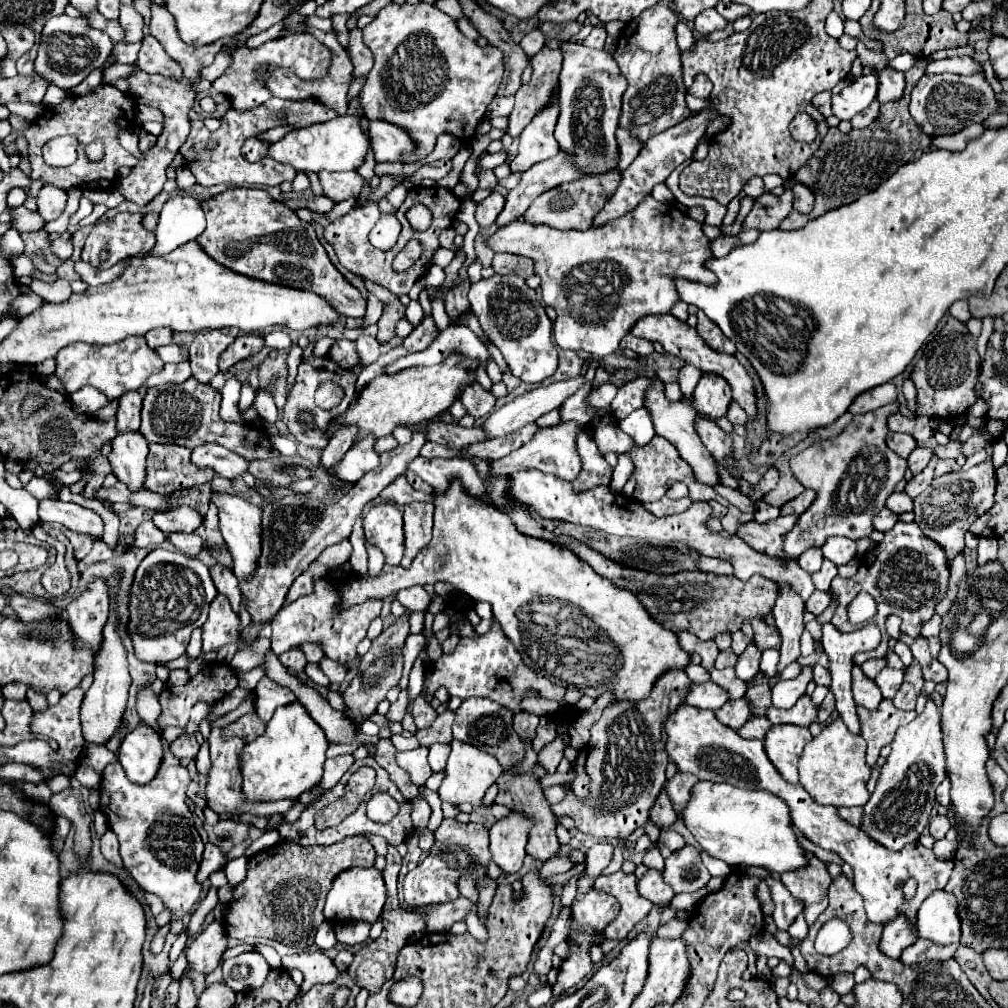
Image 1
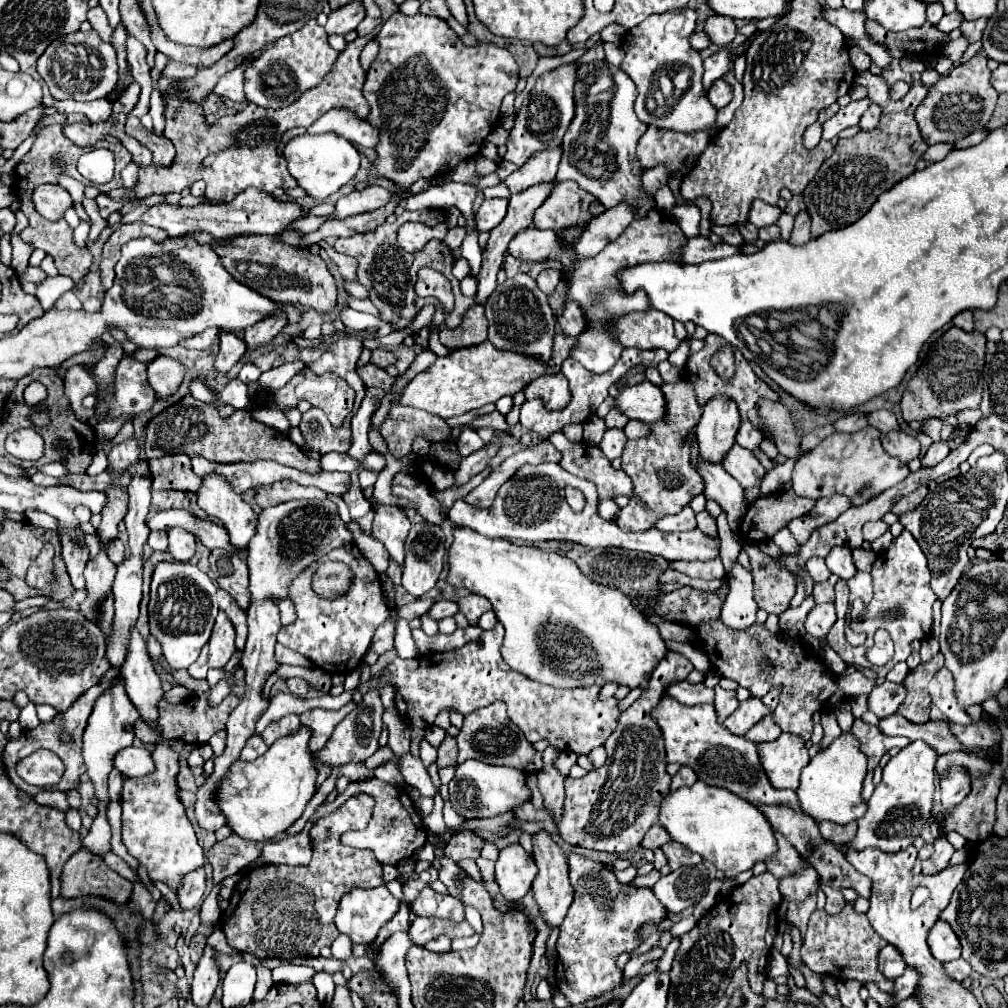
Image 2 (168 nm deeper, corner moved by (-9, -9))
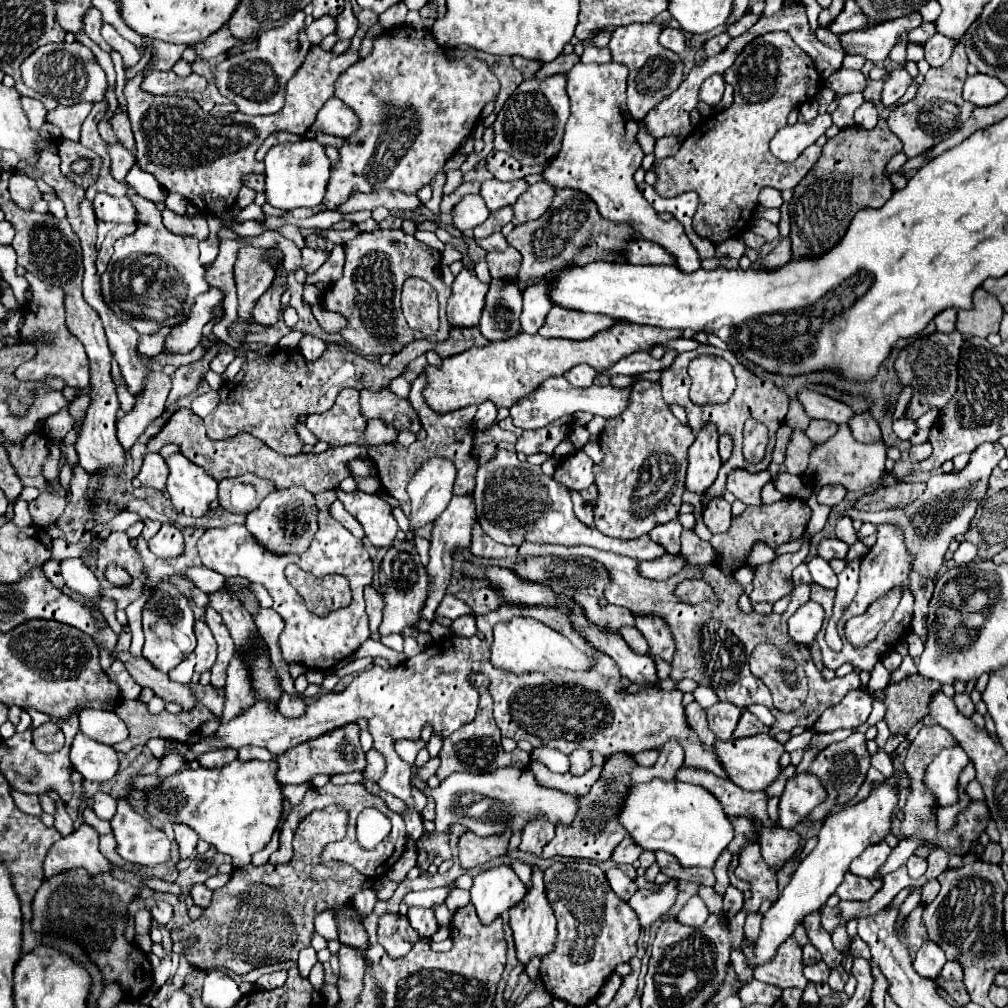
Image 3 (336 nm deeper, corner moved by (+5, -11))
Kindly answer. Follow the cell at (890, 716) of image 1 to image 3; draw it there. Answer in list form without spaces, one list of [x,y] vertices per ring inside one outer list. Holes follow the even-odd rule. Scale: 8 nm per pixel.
[[[854,732],[854,734],[852,734],[850,738],[846,738],[844,742],[834,742],[834,744],[830,744],[830,746],[826,746],[826,748],[814,758],[814,762],[806,768],[806,772],[808,772],[808,774],[814,774],[814,776],[820,780],[820,784],[824,786],[824,790],[828,792],[828,796],[826,796],[826,800],[824,800],[822,804],[818,804],[818,808],[812,810],[802,822],[804,822],[804,824],[810,824],[810,822],[824,820],[826,812],[828,812],[834,804],[846,804],[846,802],[850,802],[850,800],[856,796],[856,792],[860,790],[862,782],[866,780],[868,768],[870,768],[870,754],[868,754],[868,750],[866,750],[866,738],[864,738],[862,732]],[[850,754],[854,756],[854,766],[846,764],[846,756],[850,756]]]

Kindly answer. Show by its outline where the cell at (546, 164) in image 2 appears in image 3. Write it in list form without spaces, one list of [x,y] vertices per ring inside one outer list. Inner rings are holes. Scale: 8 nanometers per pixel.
[[[490,178],[482,184],[480,196],[484,198],[486,206],[490,212],[496,212],[504,206],[512,206],[518,196],[526,190],[526,182],[524,180],[514,180],[514,182],[500,182],[496,178]]]

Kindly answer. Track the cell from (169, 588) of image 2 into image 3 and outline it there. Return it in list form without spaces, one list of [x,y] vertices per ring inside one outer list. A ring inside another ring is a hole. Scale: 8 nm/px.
[[[166,580],[160,584],[158,592],[150,598],[148,606],[144,608],[142,624],[144,624],[144,636],[146,636],[142,656],[150,660],[152,666],[158,668],[160,672],[170,672],[196,648],[194,614],[190,610],[190,600],[184,598],[178,592],[178,588],[174,588]]]

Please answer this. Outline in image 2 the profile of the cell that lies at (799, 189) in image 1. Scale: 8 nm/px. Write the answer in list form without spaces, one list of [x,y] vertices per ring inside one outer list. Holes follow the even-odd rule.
[[[800,210],[796,214],[796,222],[794,222],[794,230],[792,230],[790,242],[792,244],[804,244],[810,238],[812,238],[812,234],[810,234],[810,214],[808,214],[808,210]]]

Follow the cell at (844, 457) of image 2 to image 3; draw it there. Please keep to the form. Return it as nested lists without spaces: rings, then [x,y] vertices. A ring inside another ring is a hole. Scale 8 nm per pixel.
[[[846,424],[838,426],[838,432],[824,444],[818,444],[810,456],[810,466],[804,472],[804,478],[812,486],[826,486],[826,484],[842,484],[848,492],[864,492],[866,488],[874,486],[880,476],[884,474],[886,462],[886,446],[882,442],[860,444],[850,436]]]

